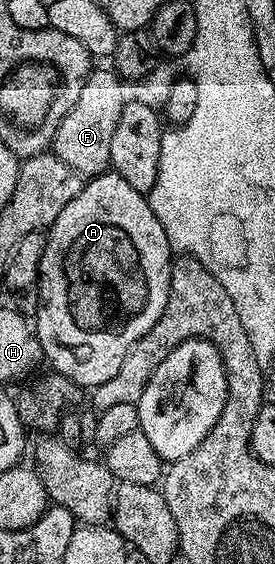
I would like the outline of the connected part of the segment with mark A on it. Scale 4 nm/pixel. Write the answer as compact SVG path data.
M106 171L88 178L85 185L59 211L59 219L47 230L41 260L39 304L35 332L42 345L44 360L80 387L96 387L107 383L131 347L163 315L171 283L171 250L159 219L149 206L149 198L135 191L127 179Z

